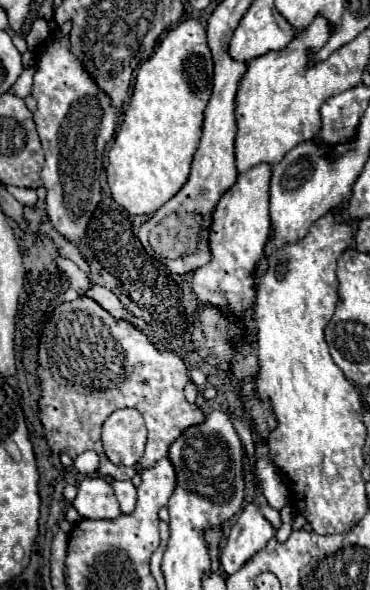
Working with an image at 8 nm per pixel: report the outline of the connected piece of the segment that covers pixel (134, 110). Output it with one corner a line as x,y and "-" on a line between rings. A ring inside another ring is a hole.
184,20
158,42
154,54
138,68
134,92
124,112
124,120
108,152
108,188
118,206
130,214
154,214
188,180
190,162
198,148
204,124
204,108
212,94
212,56
206,42
206,30
198,20

